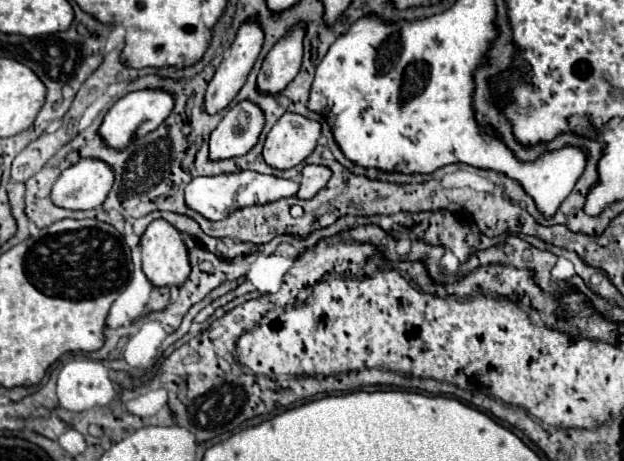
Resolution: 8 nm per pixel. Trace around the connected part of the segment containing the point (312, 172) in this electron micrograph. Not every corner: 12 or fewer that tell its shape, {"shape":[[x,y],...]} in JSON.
{"shape":[[305,166],[297,190],[311,200],[331,178],[325,166]]}

